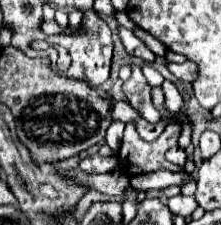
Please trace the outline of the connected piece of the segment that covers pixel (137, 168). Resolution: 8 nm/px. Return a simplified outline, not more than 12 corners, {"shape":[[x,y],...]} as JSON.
{"shape":[[168,123],[154,141],[142,141],[126,125],[118,149],[122,169],[132,177],[146,171],[184,171],[164,153],[178,143],[182,127]]}

